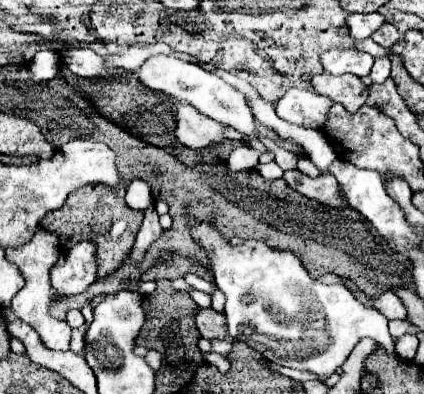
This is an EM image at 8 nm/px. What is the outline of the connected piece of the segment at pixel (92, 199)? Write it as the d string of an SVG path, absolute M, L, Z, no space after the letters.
M87 184L85 188L77 188L77 192L71 192L63 208L47 212L47 216L43 216L41 220L41 226L59 236L61 250L69 250L81 240L93 240L97 244L99 278L107 276L115 268L119 268L119 264L129 254L143 220L143 212L129 210L123 196L125 184L121 188L101 188L95 184Z

